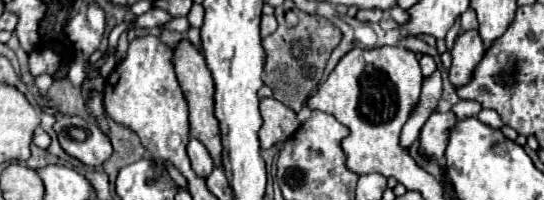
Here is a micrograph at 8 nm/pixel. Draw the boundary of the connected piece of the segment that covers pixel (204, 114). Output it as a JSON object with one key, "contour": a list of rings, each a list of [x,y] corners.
{"contour":[[[187,38],[179,40],[175,50],[173,50],[173,68],[177,82],[183,90],[183,96],[189,106],[189,126],[191,126],[191,136],[197,138],[201,144],[205,144],[207,152],[211,154],[213,162],[221,166],[221,134],[217,128],[217,118],[213,116],[213,78],[209,76],[207,64],[199,48],[195,48]]]}

